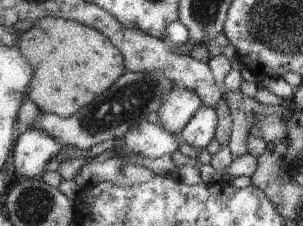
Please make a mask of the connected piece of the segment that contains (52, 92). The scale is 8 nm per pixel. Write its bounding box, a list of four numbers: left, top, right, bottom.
[18,17,123,118]

